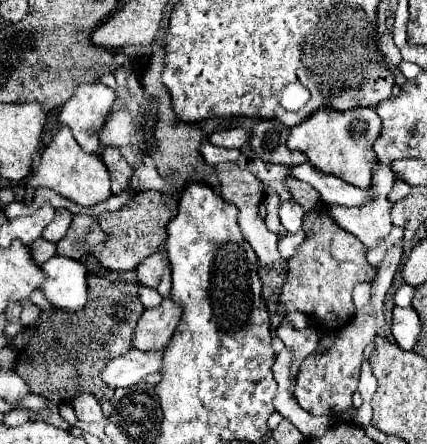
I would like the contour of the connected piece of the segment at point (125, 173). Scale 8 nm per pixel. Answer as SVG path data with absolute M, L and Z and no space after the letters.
M109 145L101 147L101 157L103 157L103 163L107 165L107 169L111 173L111 191L115 195L119 195L121 191L127 189L129 179L133 175L133 169L123 159L123 155L119 153L119 147L109 147Z

